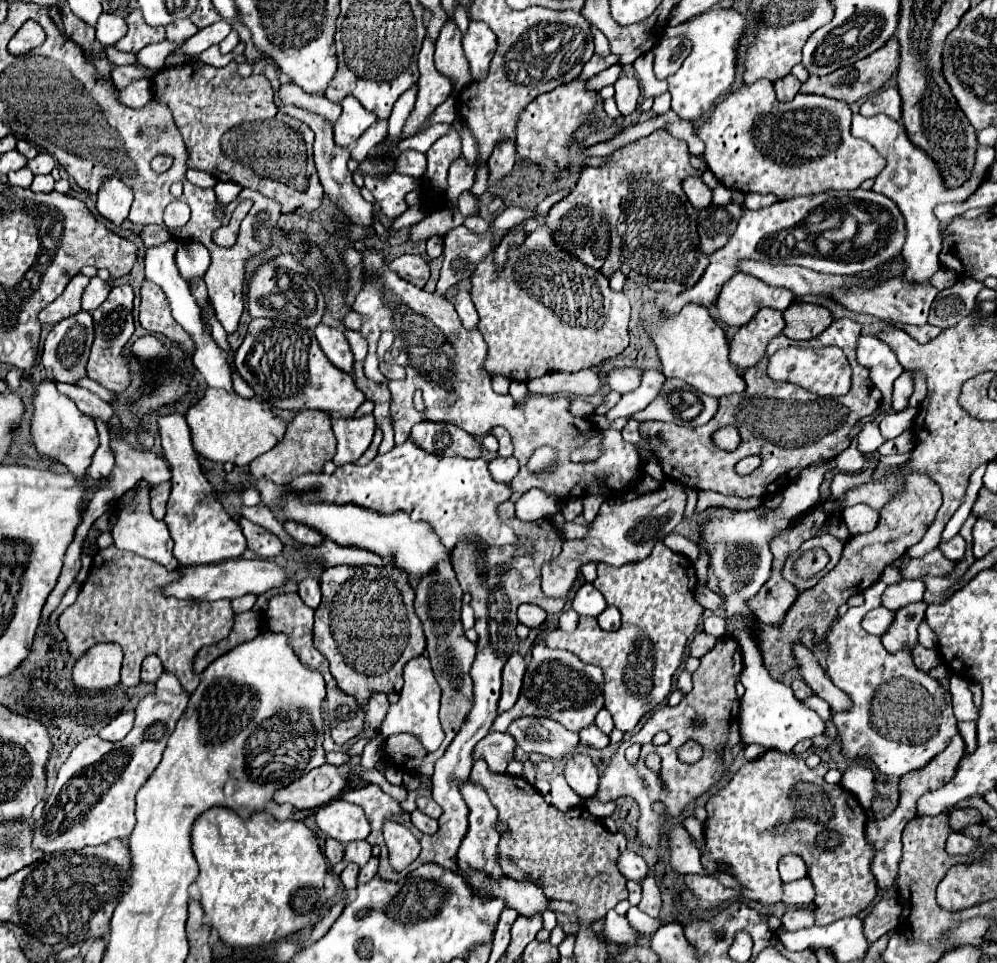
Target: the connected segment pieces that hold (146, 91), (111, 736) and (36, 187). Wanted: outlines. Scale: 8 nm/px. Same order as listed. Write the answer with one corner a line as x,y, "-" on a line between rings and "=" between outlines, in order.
139,78
127,84
125,88
117,88
117,100
129,108
141,108
153,98
153,86
149,80
=
129,710
129,712
121,712
119,716
115,716
105,728
101,728
99,736
103,740
109,740
109,742
117,742
121,738
125,738
129,734
129,730
133,728
133,716
135,712
=
49,174
49,176
35,176
33,178
33,184
31,184
31,190
33,192
49,192
49,190
53,190
53,176

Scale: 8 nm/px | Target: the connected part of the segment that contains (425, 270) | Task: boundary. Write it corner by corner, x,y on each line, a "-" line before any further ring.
411,254
399,256
397,260
391,262
391,270
397,270
401,278
409,280
417,288
423,288
429,280
429,264
423,256
411,256

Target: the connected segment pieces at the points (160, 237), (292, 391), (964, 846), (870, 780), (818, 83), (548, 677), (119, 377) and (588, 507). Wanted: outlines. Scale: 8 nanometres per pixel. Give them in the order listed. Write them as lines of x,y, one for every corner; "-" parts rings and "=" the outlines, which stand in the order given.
153,224
143,226
139,236
141,236
141,240
143,240
145,246
157,246
157,244
163,244
163,242
171,240
171,234
169,234
167,228
163,228
163,226
153,226
=
267,318
253,320
243,344
237,348
233,362
237,372
255,390
257,398
271,402
275,408
323,410
333,416
351,418
365,400
363,392
357,390
351,374
337,370
325,358
325,354
321,354
313,330
299,324
275,322
=
951,834
947,838
949,854
971,854
975,846
977,846
977,842
973,842
973,838
963,836
963,834
=
853,764
841,780
841,786
845,786
851,794
857,796
857,800
861,802
861,806
865,810
873,808
879,802
877,790
875,790
875,778
873,778
873,770
=
891,38
885,48
851,64
849,68
839,68
839,70
831,72
829,76
809,76
809,80
801,84
801,92
821,94
827,98
835,98
835,100
843,100
847,104
853,104
855,100
871,94
873,90
879,90
891,78
891,74
897,70
897,66
899,66
899,46
897,46
897,40
=
543,642
533,646
533,658
525,670
523,688
517,704
499,714
491,726
495,732
507,732
509,722
521,716
547,716
561,722
565,728
579,732
583,726
593,724
595,714
603,708
603,674
597,666
583,664
575,654
553,650
=
129,284
115,286
109,294
109,298
91,312
95,320
95,340
89,352
89,362
87,362
87,376
101,386
121,394
123,390
129,388
131,384
131,368
127,364
127,358
123,354
125,344
133,336
133,288
=
588,495
583,498
582,515
588,523
593,522
604,500
605,497
601,495

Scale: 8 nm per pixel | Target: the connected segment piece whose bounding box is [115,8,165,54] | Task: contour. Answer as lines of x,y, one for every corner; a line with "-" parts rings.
135,8
125,20
127,20
129,30
127,30
125,38
121,38
121,40
115,44
115,48
121,50
121,52
133,52
133,54
137,54
137,52
139,52
141,48
145,48
147,44
161,42
161,40
165,38
163,28
161,28
161,26
157,26
157,28
149,26
149,24
143,20
139,8

